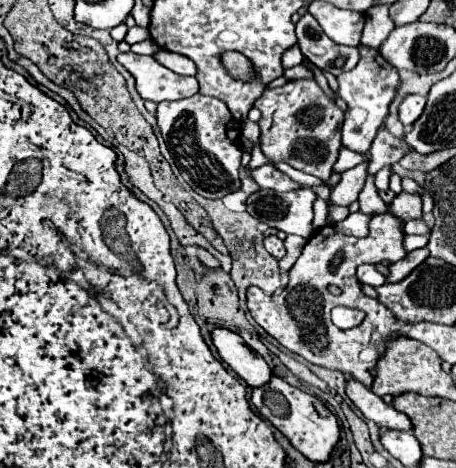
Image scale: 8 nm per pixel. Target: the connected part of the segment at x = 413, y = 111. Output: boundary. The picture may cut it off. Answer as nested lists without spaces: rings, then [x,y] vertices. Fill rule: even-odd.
[[[420,94],[406,96],[400,104],[400,122],[404,126],[412,126],[420,118],[420,114],[424,110],[424,104],[426,104],[426,98],[420,96]]]

